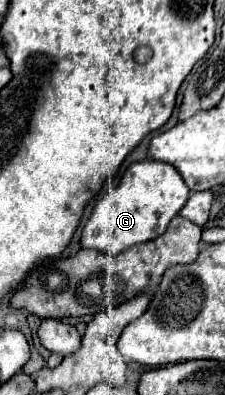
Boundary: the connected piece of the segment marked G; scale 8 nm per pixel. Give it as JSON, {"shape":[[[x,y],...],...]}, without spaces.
{"shape":[[[138,161],[132,163],[120,185],[110,188],[102,195],[90,219],[82,231],[82,247],[100,249],[108,255],[118,255],[120,251],[156,239],[166,231],[166,225],[172,217],[178,215],[182,205],[186,205],[190,197],[190,189],[186,187],[180,173],[164,161]]]}

